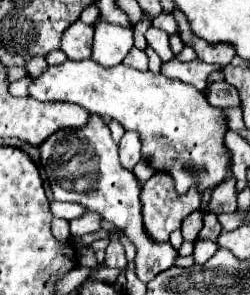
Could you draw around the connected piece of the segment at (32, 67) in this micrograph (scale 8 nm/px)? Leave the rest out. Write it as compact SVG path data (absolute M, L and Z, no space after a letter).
M35 56L32 57L28 63L26 64L25 68L27 69L28 73L32 77L40 76L40 73L48 66L45 57L43 56Z

